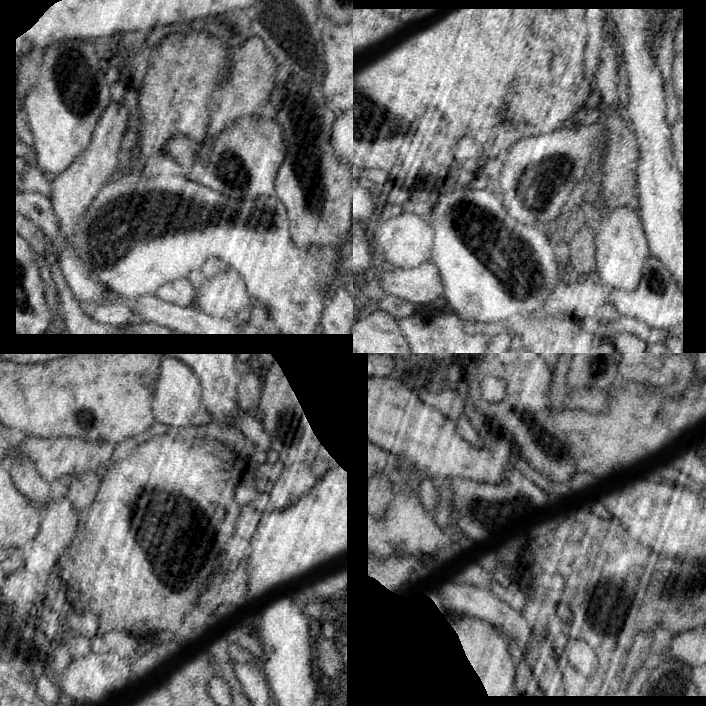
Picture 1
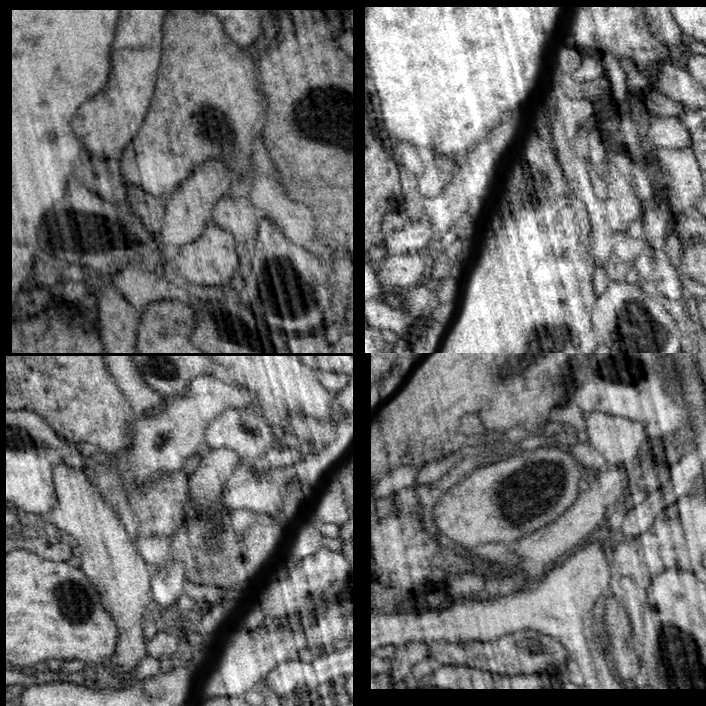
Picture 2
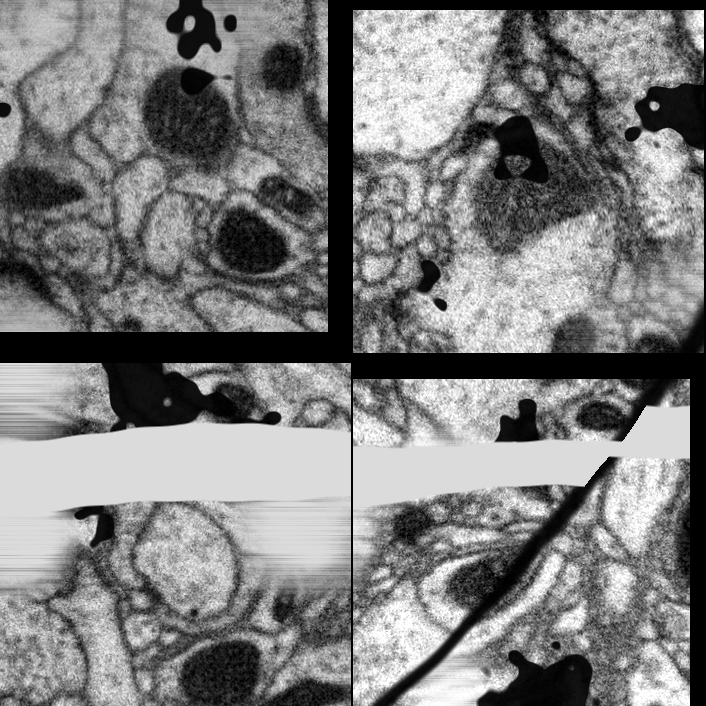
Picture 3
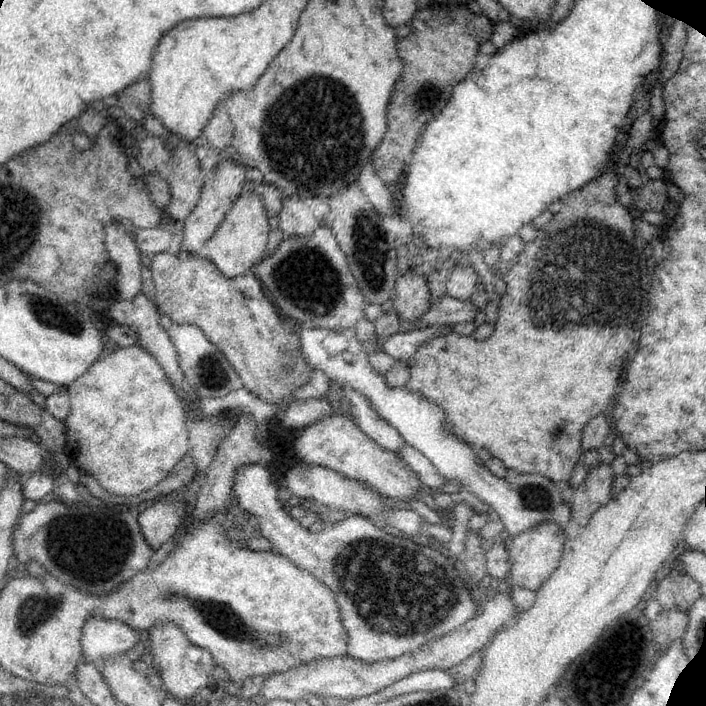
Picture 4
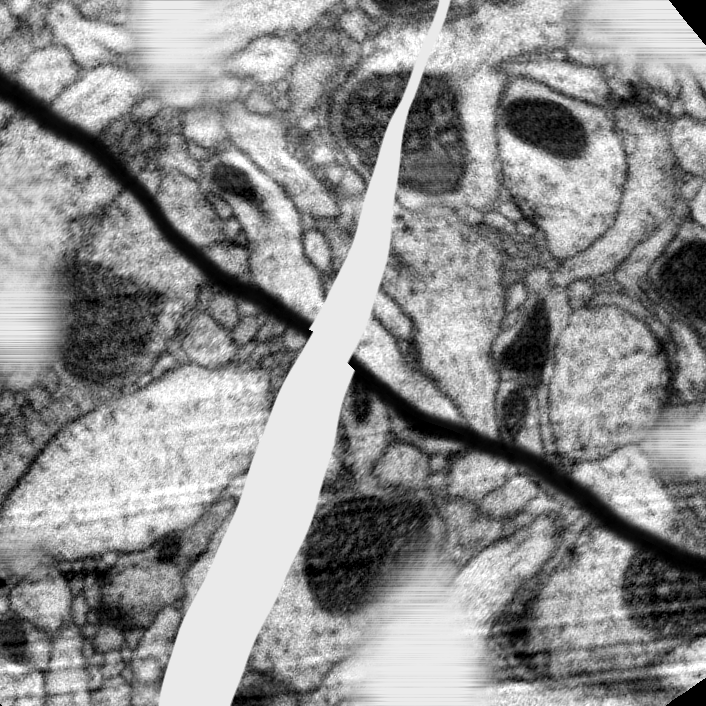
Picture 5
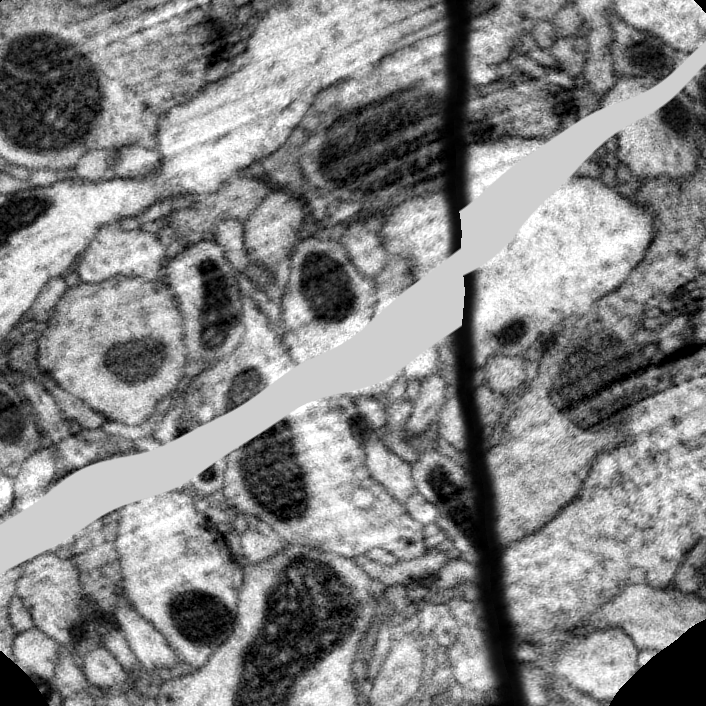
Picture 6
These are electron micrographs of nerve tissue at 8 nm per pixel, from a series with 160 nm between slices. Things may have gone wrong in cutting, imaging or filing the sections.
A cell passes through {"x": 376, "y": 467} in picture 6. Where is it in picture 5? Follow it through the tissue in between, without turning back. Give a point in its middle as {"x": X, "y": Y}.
{"x": 390, "y": 313}

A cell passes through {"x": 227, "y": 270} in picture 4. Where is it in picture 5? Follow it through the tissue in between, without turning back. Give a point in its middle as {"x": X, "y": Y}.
{"x": 481, "y": 467}

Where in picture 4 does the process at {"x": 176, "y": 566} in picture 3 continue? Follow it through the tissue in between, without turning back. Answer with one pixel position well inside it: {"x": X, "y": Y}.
{"x": 125, "y": 428}

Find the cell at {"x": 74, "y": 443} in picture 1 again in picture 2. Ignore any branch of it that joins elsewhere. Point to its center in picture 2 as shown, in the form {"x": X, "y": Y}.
{"x": 188, "y": 213}

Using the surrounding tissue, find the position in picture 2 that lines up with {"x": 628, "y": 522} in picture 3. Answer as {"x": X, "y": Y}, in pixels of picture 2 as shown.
{"x": 666, "y": 467}

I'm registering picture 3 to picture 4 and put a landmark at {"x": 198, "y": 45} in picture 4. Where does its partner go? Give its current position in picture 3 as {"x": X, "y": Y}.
{"x": 51, "y": 106}

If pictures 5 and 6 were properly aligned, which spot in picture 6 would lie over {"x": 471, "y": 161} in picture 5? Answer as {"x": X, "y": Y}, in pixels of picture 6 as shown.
{"x": 268, "y": 577}

